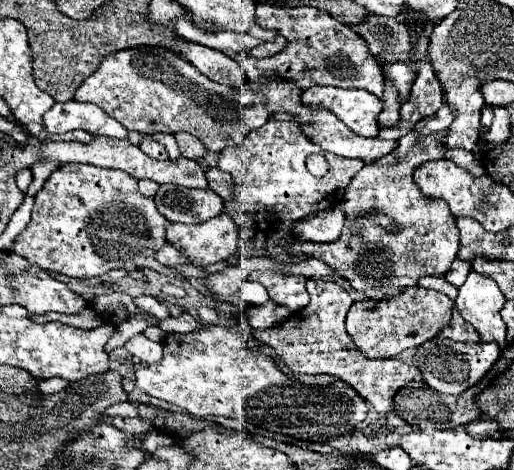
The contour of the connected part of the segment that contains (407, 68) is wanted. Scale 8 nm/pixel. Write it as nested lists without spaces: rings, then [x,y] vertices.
[[[390,63],[390,67],[386,67],[386,77],[390,79],[390,83],[396,87],[396,93],[400,93],[402,103],[408,101],[412,83],[416,81],[416,63]]]

